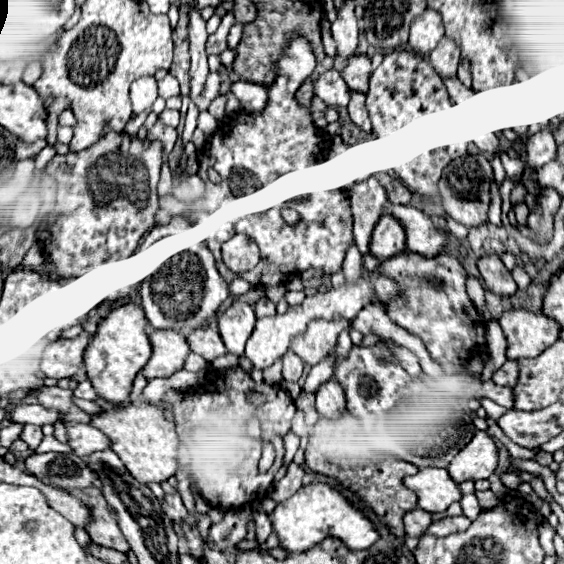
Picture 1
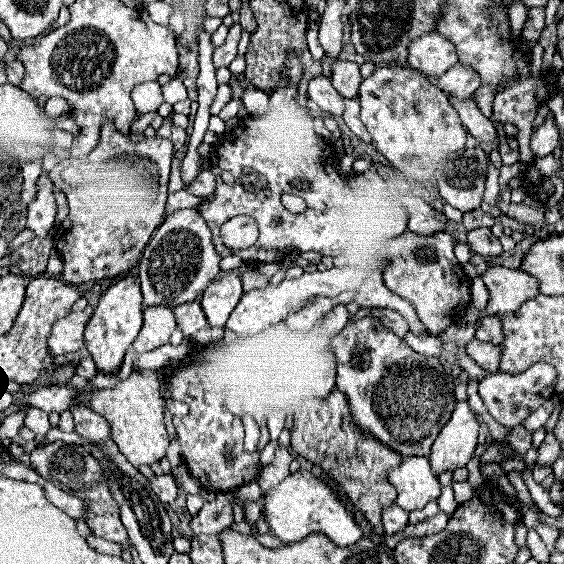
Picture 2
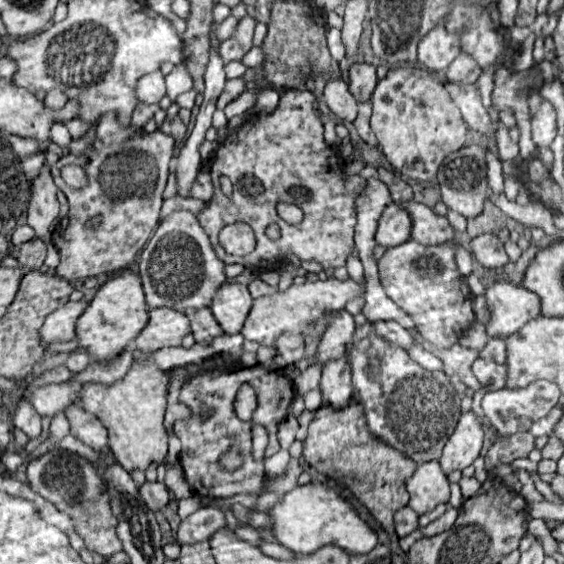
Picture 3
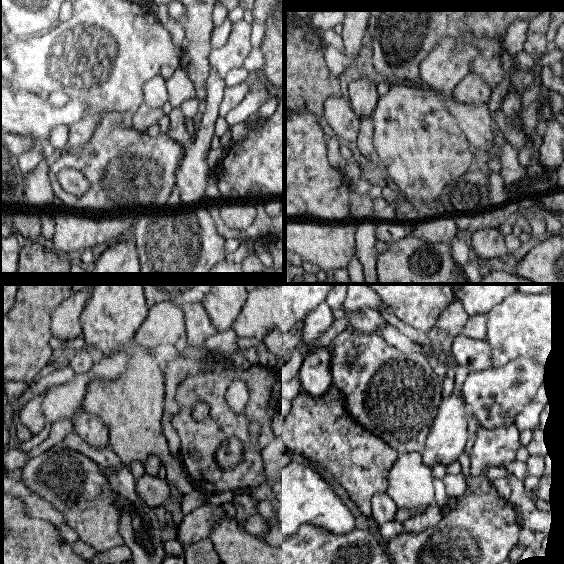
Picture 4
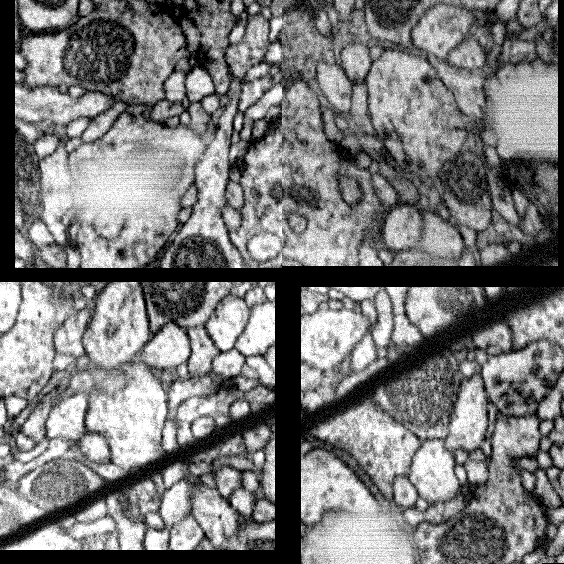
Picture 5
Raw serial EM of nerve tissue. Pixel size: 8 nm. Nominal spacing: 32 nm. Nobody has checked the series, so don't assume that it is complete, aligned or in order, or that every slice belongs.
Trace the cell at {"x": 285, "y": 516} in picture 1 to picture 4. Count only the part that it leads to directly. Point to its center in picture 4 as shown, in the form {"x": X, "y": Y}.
{"x": 294, "y": 496}

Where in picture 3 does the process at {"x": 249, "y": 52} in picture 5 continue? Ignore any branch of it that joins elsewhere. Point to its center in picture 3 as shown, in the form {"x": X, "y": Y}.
{"x": 233, "y": 49}

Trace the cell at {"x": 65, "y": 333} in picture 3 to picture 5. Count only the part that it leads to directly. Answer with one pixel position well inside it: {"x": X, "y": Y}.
{"x": 68, "y": 340}

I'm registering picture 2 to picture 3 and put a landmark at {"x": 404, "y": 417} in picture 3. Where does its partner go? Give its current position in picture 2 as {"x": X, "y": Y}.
{"x": 393, "y": 404}

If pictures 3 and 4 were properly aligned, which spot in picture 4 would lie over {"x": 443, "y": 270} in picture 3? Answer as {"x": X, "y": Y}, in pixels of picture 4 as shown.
{"x": 442, "y": 264}

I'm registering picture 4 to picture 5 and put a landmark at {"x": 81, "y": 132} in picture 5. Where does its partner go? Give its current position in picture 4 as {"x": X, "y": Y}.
{"x": 64, "y": 141}

